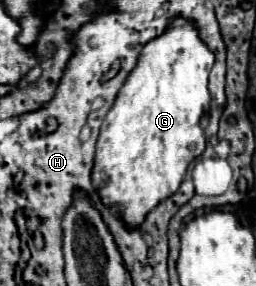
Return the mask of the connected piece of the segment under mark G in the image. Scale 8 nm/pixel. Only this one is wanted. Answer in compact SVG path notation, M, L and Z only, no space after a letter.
M172 17L162 35L154 37L142 47L134 71L128 75L126 83L118 91L114 105L110 107L96 143L96 159L92 169L92 181L106 205L122 203L122 219L136 227L152 207L174 195L184 179L188 165L202 155L206 147L206 135L202 119L210 107L208 75L214 65L212 49L198 37L198 25L192 19Z

